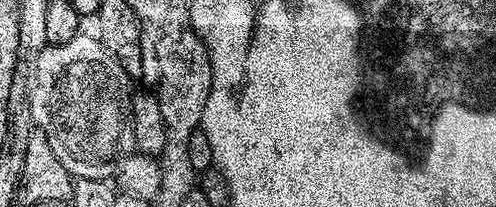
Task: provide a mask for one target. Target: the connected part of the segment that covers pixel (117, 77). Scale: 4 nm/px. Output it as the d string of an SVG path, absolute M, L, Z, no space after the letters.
M77 35L70 43L50 45L38 55L34 80L28 98L35 128L46 131L54 155L73 178L85 181L103 181L111 178L114 166L133 148L128 72L104 50L95 36Z

